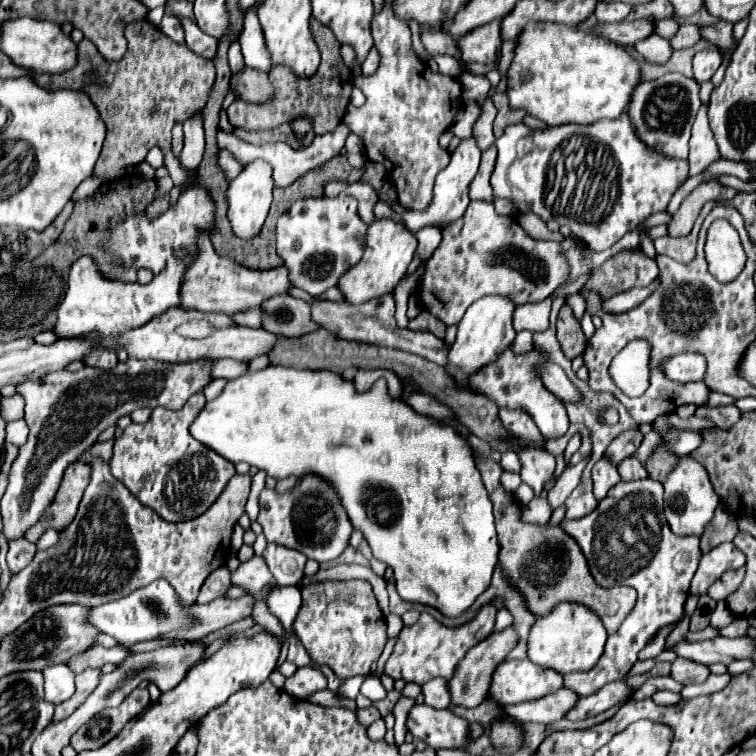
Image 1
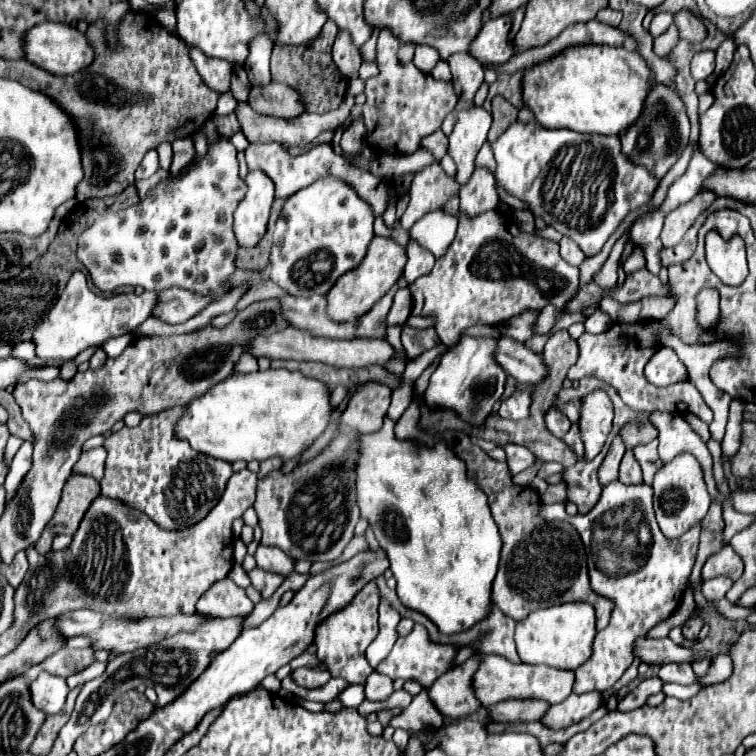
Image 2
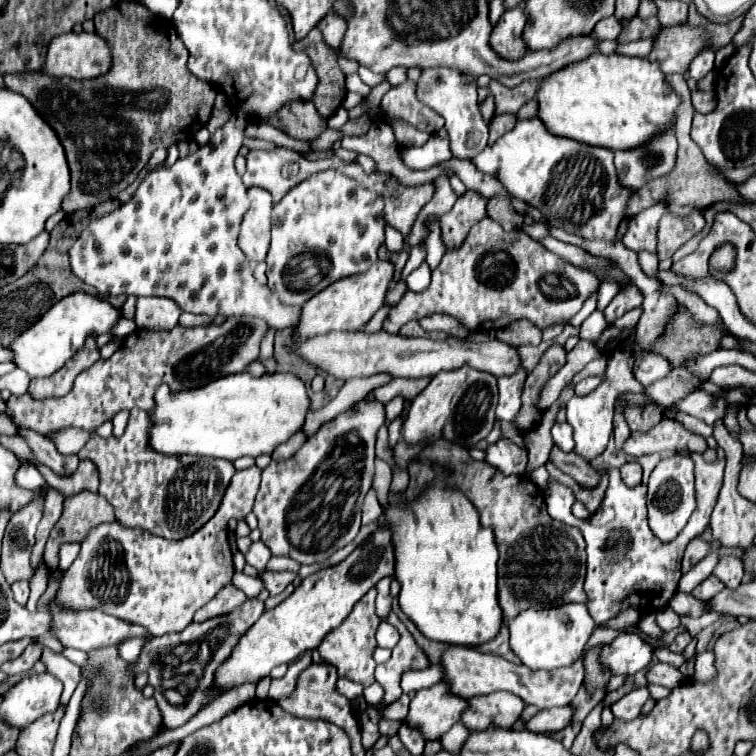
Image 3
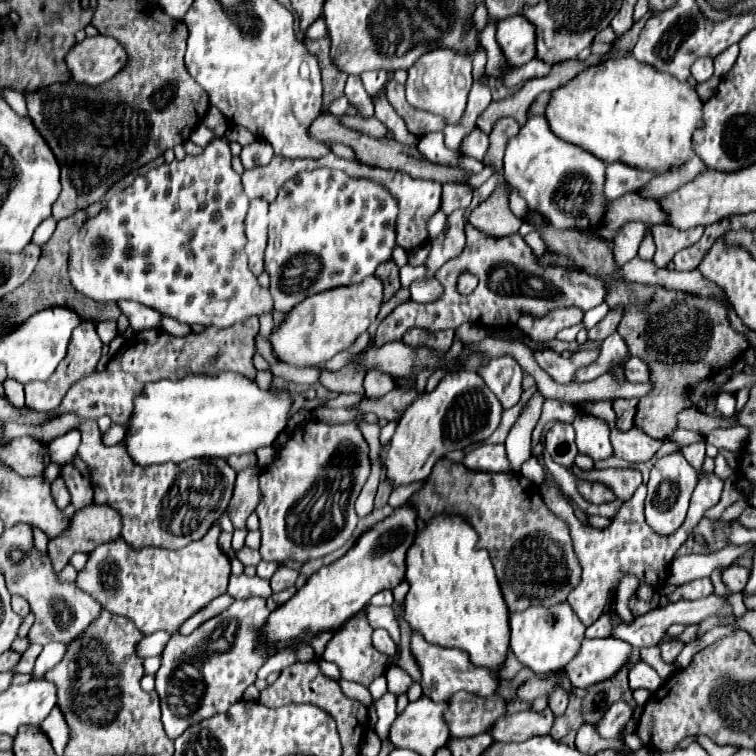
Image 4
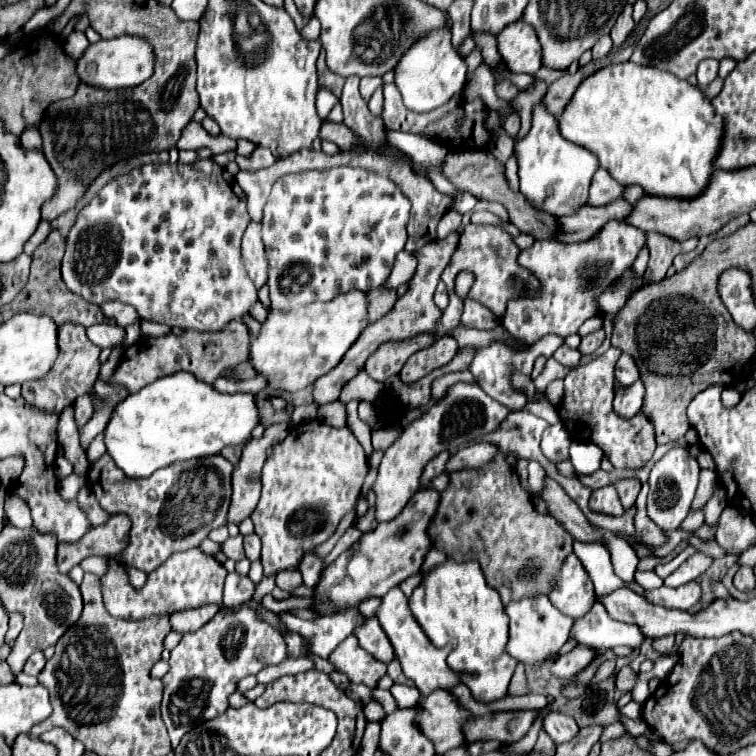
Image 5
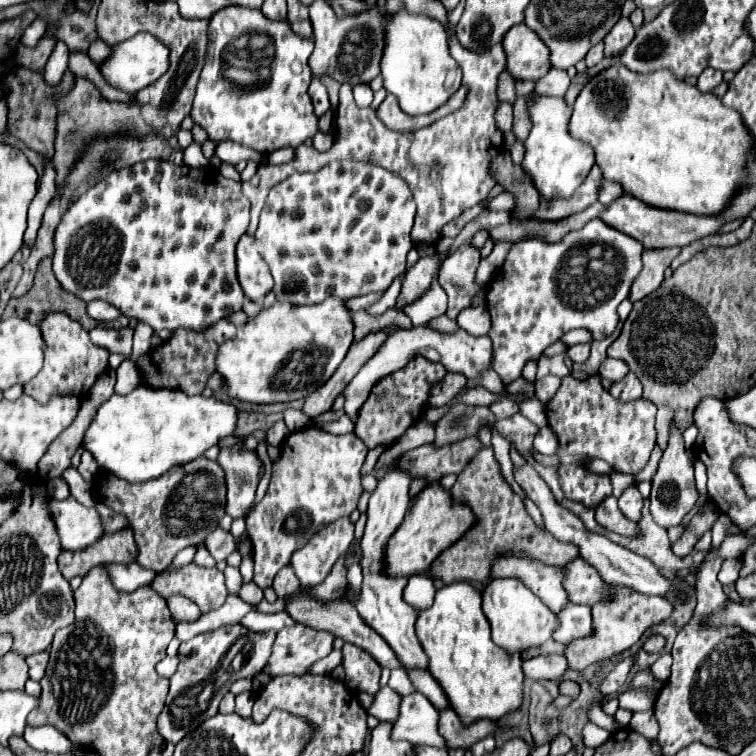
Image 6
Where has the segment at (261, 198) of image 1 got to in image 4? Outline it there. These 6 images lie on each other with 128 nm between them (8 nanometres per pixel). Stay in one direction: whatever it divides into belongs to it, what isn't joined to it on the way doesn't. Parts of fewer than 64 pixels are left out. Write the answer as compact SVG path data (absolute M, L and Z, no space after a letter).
M254 198L250 202L250 210L246 216L246 256L250 262L250 270L258 276L264 266L264 250L266 250L266 234L268 228L268 202L262 198Z

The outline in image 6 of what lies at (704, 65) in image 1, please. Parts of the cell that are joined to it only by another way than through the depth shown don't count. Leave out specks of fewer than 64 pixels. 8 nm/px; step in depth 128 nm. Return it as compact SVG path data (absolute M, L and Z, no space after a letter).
M706 68L700 76L698 76L698 88L700 92L712 92L712 88L716 88L722 82L722 72L716 68Z

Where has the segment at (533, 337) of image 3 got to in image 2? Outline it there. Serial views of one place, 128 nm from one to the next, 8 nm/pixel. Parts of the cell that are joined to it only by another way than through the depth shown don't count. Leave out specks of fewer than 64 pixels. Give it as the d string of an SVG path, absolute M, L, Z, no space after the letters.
M544 306L544 310L538 316L538 322L536 322L536 334L550 332L552 326L554 326L554 318L556 318L556 308L554 306Z

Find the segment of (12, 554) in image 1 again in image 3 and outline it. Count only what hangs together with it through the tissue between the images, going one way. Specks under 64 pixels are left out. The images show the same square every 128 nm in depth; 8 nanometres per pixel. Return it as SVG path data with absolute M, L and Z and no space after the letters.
M26 580L14 582L14 584L12 584L12 592L14 592L14 600L16 600L20 606L24 606L26 600L28 600L28 594L30 594L28 582L26 582Z

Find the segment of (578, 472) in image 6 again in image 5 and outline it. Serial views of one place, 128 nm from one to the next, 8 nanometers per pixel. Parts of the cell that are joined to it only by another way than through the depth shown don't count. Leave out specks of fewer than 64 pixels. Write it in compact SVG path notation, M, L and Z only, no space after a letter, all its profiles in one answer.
M610 346L596 360L584 364L584 366L570 368L570 372L566 374L564 398L558 406L558 412L568 430L580 430L580 424L588 424L592 430L592 442L604 450L604 454L609 457L615 468L634 469L644 466L652 458L652 454L656 450L656 440L654 440L654 428L642 412L636 414L634 418L626 420L626 418L620 418L612 408L614 366L616 366L620 354L622 354L620 348Z

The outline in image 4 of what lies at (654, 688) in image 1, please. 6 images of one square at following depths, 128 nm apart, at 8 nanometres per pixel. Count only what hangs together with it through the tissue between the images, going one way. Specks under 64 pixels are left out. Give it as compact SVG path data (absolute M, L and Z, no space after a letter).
M618 700L616 704L612 704L602 716L602 720L596 724L598 734L608 740L618 738L624 732L628 720L632 718L632 710L634 710L632 704L628 704L626 700Z

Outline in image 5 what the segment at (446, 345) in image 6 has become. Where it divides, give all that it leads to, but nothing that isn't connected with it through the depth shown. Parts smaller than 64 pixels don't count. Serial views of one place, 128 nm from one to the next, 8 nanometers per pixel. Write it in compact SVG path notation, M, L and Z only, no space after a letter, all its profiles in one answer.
M548 334L548 336L544 336L542 340L538 340L534 346L530 346L530 348L524 350L524 352L514 350L514 348L508 348L508 346L504 346L504 344L492 344L492 346L486 346L486 348L478 348L476 360L472 360L472 364L470 364L468 370L472 372L474 380L488 392L488 396L492 396L496 402L504 404L504 406L510 408L510 410L520 410L520 408L526 406L528 396L526 396L526 392L516 390L516 388L512 386L512 374L514 374L514 372L522 372L522 374L526 374L526 376L530 378L534 360L536 360L540 354L552 356L554 350L560 348L562 344L564 344L564 338L558 336L558 334Z

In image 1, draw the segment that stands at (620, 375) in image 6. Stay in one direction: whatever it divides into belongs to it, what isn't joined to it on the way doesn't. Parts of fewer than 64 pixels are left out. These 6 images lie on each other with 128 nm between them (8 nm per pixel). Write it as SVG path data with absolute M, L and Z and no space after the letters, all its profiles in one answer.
M680 354L664 362L664 372L676 382L696 382L706 376L706 358L700 354Z

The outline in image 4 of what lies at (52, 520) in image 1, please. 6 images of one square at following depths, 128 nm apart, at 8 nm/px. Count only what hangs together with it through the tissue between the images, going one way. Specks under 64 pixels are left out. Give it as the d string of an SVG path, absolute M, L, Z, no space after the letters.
M92 502L86 508L76 510L70 520L70 526L60 536L56 536L48 542L48 556L52 560L54 572L60 572L68 564L68 560L74 552L92 552L92 548L96 548L96 544L102 544L104 540L114 540L116 536L120 536L120 514L116 510L112 510L110 506Z

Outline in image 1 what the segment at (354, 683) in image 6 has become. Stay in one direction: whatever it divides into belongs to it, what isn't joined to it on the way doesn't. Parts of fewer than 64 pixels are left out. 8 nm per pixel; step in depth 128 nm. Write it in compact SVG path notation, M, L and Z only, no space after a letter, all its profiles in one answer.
M326 580L326 582L312 582L308 586L300 588L302 592L302 606L298 610L298 616L294 620L294 632L310 658L316 664L326 664L334 670L334 674L342 680L368 674L370 666L378 662L388 636L386 636L386 620L382 610L378 608L376 596L372 592L372 586L368 580Z

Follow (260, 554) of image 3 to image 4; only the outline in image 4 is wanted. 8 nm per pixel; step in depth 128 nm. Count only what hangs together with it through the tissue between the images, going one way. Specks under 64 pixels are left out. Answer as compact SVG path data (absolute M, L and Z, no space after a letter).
M244 546L242 550L238 550L238 552L236 552L236 558L238 558L244 566L258 566L258 562L262 560L260 552L254 550L254 548L248 548L248 546Z

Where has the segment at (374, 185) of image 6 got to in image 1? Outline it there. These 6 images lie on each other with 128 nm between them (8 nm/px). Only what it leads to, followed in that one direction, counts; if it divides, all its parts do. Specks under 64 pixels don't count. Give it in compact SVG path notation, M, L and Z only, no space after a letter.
M322 196L294 202L276 224L276 248L284 266L290 270L292 284L310 294L322 294L336 286L340 276L360 260L360 240L366 228L368 226L358 216L354 198Z

